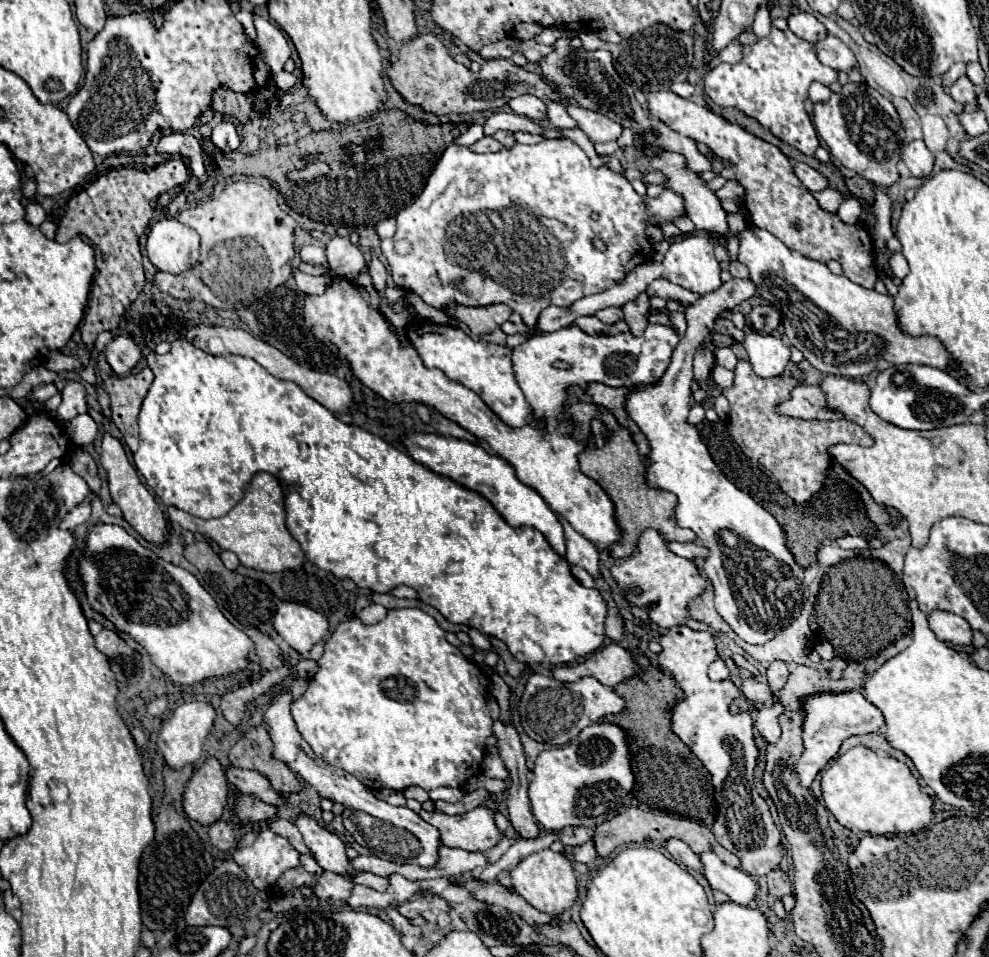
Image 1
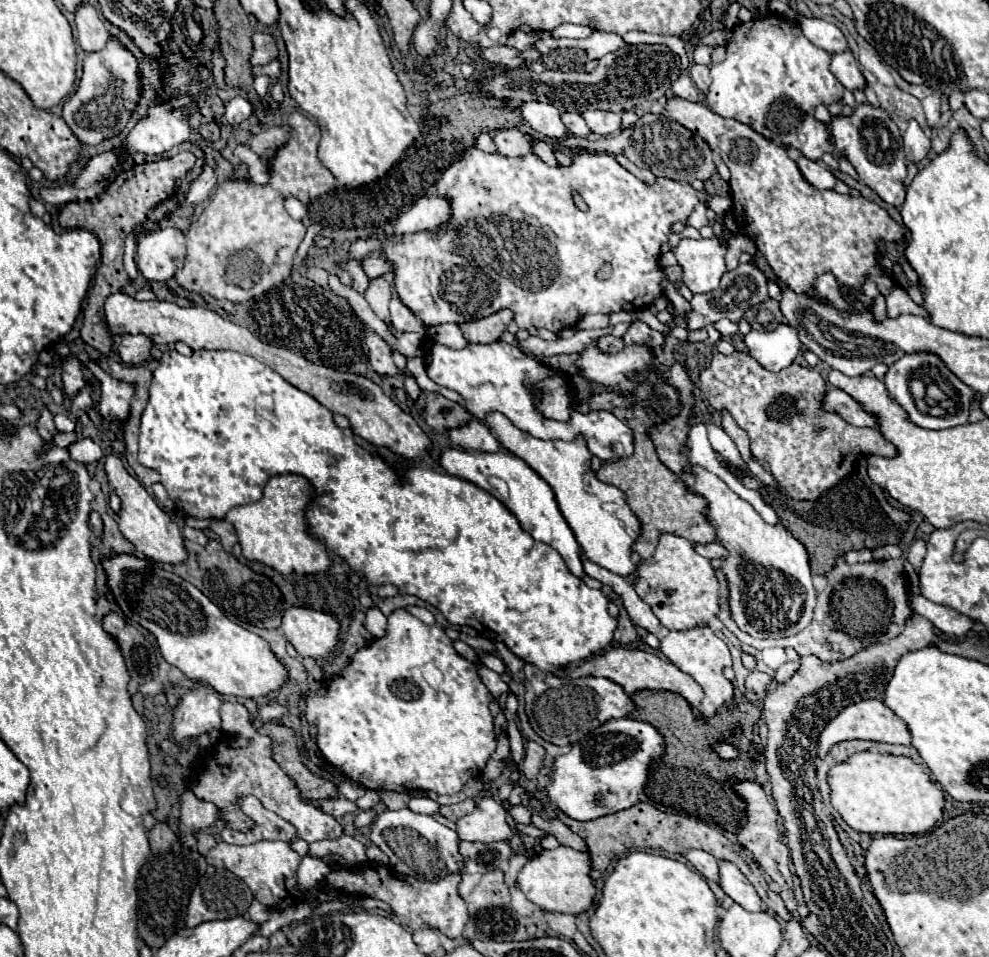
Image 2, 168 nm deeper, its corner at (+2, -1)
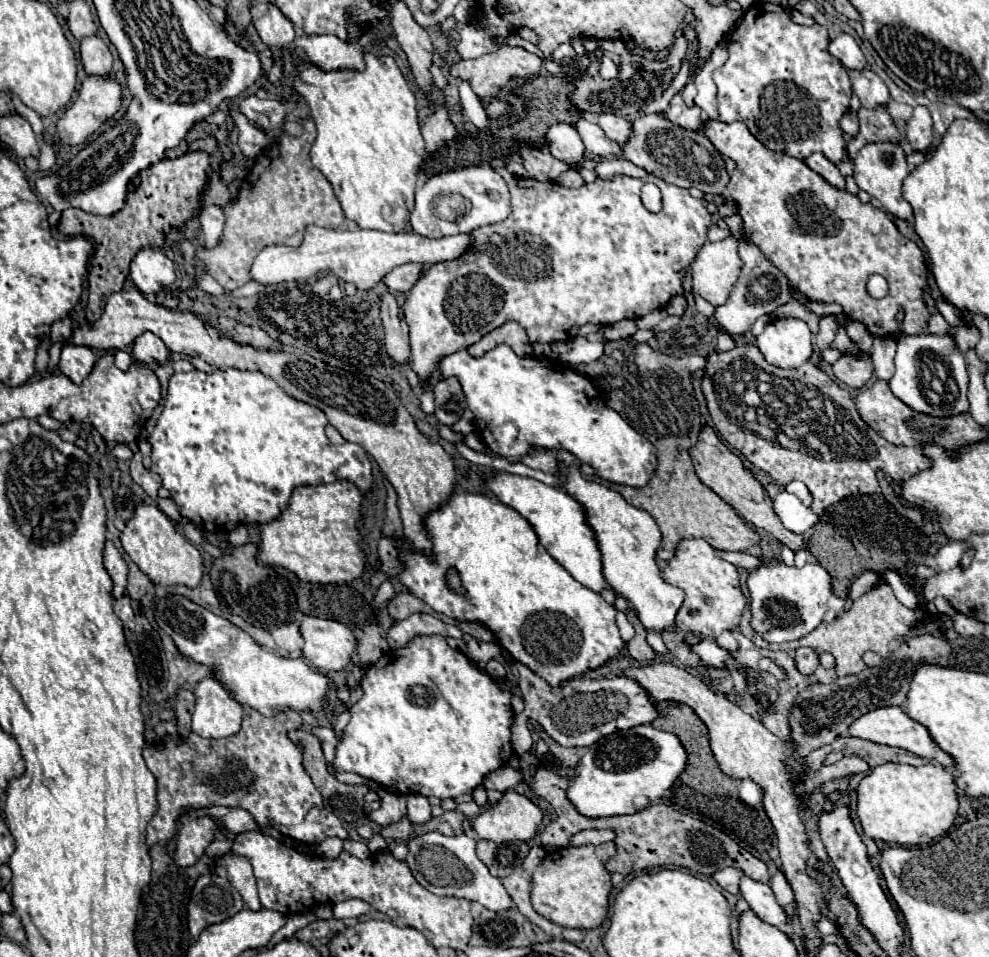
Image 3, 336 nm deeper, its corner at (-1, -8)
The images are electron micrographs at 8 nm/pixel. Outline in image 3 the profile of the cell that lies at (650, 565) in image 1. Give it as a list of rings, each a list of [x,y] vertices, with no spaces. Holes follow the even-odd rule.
[[[680,540],[674,558],[666,562],[660,572],[668,584],[682,588],[686,594],[676,616],[678,624],[686,626],[690,632],[702,638],[716,638],[724,630],[738,626],[742,610],[746,606],[746,598],[740,590],[738,570],[722,560],[720,552],[714,550],[706,540]]]

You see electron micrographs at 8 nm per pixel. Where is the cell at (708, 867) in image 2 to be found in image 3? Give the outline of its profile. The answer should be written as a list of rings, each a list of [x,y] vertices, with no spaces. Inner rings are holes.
[[[722,868],[712,874],[712,878],[730,894],[738,894],[738,882],[740,882],[742,872],[738,868]]]

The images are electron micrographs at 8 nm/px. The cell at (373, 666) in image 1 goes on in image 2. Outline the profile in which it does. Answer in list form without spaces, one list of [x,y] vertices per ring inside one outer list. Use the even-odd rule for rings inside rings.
[[[397,609],[395,613],[389,615],[387,635],[381,637],[381,639],[375,639],[365,649],[357,651],[357,655],[349,661],[349,665],[329,683],[325,697],[317,695],[317,697],[307,699],[305,717],[311,725],[313,725],[313,721],[317,723],[317,729],[319,729],[317,747],[319,747],[321,755],[325,757],[325,761],[331,763],[335,769],[343,771],[349,779],[363,785],[365,789],[373,789],[373,791],[377,791],[377,789],[389,789],[389,791],[415,791],[415,789],[419,789],[419,791],[435,791],[437,795],[457,795],[469,779],[481,777],[485,763],[489,761],[491,753],[497,747],[497,735],[495,735],[495,729],[493,729],[493,715],[489,711],[491,699],[493,699],[493,695],[481,683],[475,665],[471,661],[463,659],[453,649],[453,641],[445,635],[445,631],[441,627],[437,627],[437,625],[429,627],[429,625],[421,623],[417,617],[413,617],[411,613],[407,613],[405,609]]]

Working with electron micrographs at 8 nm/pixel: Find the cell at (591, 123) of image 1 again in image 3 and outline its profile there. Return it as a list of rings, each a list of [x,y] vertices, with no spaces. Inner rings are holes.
[[[600,114],[598,116],[598,126],[606,132],[606,136],[618,144],[626,142],[630,136],[630,124],[614,114]]]

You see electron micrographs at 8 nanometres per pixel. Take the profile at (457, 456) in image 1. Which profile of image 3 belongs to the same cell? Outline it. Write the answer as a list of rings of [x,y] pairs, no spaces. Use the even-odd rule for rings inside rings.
[[[490,474],[484,480],[484,486],[488,492],[492,492],[502,504],[514,508],[520,512],[534,528],[540,544],[548,550],[548,554],[562,564],[572,578],[576,578],[580,584],[586,588],[600,592],[606,588],[604,576],[602,576],[602,560],[600,560],[600,550],[594,540],[594,532],[586,524],[586,516],[582,506],[566,494],[562,488],[546,486],[530,476],[516,476],[516,474]]]

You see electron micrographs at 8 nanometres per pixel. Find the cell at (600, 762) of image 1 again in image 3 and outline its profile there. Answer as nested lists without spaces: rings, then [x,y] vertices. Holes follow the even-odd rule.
[[[650,724],[634,726],[604,736],[596,742],[596,746],[590,746],[584,752],[576,766],[576,778],[572,778],[566,796],[578,814],[588,818],[636,814],[658,802],[672,788],[684,766],[686,750],[674,734],[656,730]]]

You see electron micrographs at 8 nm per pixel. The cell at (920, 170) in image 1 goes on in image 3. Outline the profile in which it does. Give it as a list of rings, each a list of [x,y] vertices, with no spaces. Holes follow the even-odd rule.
[[[924,106],[914,108],[912,120],[906,124],[906,138],[914,152],[924,152],[930,148],[934,140],[934,130],[932,130],[932,118],[928,108]]]

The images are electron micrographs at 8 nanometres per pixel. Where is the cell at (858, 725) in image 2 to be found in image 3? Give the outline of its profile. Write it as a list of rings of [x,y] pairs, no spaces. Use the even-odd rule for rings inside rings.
[[[890,706],[890,708],[876,708],[864,716],[860,716],[858,720],[854,720],[848,728],[848,736],[856,736],[856,738],[862,738],[862,740],[870,740],[870,742],[876,742],[876,744],[886,744],[886,746],[894,746],[894,748],[904,748],[916,756],[922,756],[922,758],[932,758],[936,762],[940,762],[942,766],[954,766],[952,764],[952,758],[948,754],[944,754],[930,738],[928,730],[914,722],[912,718],[908,718],[904,714],[902,708],[898,706]]]

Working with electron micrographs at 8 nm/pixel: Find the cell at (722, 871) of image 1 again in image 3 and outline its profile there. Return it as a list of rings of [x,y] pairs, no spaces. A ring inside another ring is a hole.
[[[748,876],[740,880],[740,896],[750,904],[750,910],[764,922],[772,926],[780,926],[786,922],[786,912],[778,906],[772,890],[768,884],[760,884]]]

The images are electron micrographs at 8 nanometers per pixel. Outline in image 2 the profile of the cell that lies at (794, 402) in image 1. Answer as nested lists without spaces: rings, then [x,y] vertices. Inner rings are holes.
[[[829,389],[827,401],[823,401],[827,409],[839,413],[847,423],[855,427],[877,427],[877,417],[863,409],[861,403],[857,403],[851,395],[843,393],[841,389]]]

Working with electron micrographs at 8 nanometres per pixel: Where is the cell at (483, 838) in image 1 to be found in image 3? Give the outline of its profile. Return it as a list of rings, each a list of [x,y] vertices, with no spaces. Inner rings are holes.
[[[512,790],[504,792],[502,800],[482,810],[474,820],[472,828],[480,840],[490,842],[512,842],[530,840],[542,822],[542,810],[532,804],[526,796]]]

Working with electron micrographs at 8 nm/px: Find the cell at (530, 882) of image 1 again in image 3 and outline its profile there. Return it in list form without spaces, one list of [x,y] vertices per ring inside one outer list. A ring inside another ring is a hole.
[[[614,844],[556,848],[548,852],[542,864],[532,874],[530,902],[534,910],[566,928],[598,928],[608,914],[608,894],[612,890],[610,874],[602,866],[602,858],[614,854]]]

